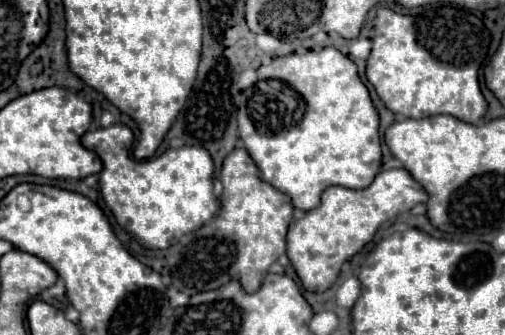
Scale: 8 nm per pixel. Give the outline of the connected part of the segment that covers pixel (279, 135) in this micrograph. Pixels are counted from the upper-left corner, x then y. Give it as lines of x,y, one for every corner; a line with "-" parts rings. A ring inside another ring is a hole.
325,47
305,55
275,57
271,63
259,67
259,81
253,85
253,95
239,109
239,135
261,169
261,179
277,191
291,197
293,205
311,211
319,205
321,193
331,185
347,189
365,189
381,171
381,139
379,139
379,113
373,105
369,89
363,85
357,65
337,51

